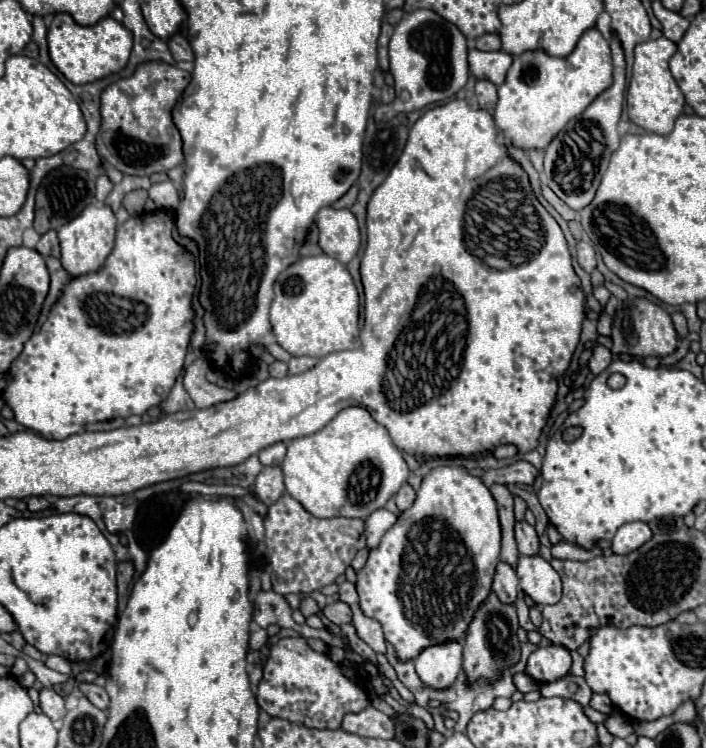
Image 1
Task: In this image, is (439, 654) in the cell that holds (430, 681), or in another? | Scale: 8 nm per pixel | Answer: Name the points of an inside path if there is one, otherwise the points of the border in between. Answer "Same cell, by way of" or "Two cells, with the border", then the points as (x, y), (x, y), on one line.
Same cell, by way of (437, 668)

